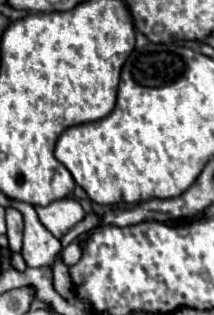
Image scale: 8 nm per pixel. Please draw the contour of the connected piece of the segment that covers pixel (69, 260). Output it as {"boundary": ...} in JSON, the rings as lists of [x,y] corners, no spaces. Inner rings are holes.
{"boundary":[[[82,233],[76,241],[72,241],[66,249],[64,249],[64,253],[62,253],[62,259],[64,259],[64,263],[66,265],[72,265],[72,263],[76,263],[78,259],[80,259],[80,255],[82,255],[82,241],[86,239],[86,233]]]}

